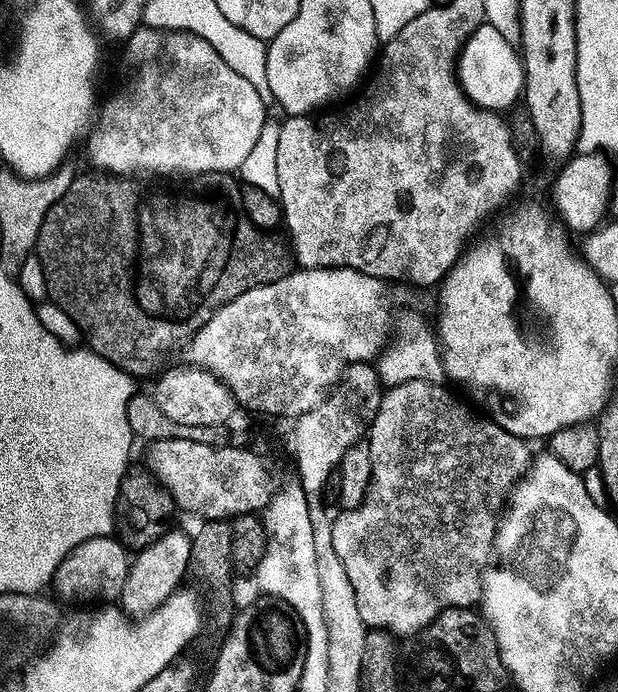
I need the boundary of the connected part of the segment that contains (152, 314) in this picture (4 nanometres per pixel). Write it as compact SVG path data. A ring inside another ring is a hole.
M99 170L89 171L89 176L73 175L70 186L54 206L46 214L42 222L42 230L36 239L34 255L40 259L42 273L45 275L47 299L55 301L58 307L66 312L77 324L83 343L91 351L106 358L110 363L123 368L129 376L139 378L155 373L161 367L160 363L171 354L175 348L183 349L192 336L214 315L220 307L233 302L240 294L266 283L277 282L294 268L294 260L289 249L275 244L267 232L255 228L244 215L240 206L240 189L237 177L232 174L221 175L219 172L202 172L192 174L183 184L180 178L156 178L153 184L143 184L143 179L135 175L117 176Z

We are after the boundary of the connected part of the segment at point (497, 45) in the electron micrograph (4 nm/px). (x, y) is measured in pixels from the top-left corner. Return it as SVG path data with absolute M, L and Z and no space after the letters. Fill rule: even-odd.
M487 22L464 44L458 61L458 79L460 87L472 103L489 110L505 110L521 99L524 91L524 66L519 51L494 26Z

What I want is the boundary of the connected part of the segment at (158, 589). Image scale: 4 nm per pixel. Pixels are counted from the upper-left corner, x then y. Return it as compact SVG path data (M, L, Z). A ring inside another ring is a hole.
M178 528L169 529L158 542L141 549L129 565L126 586L123 587L120 599L121 609L132 618L141 618L150 614L181 587L182 578L189 573L191 558L191 535Z

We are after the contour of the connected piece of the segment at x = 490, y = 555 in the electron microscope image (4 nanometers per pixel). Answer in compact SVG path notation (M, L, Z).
M415 380L391 385L381 395L380 412L372 419L366 436L372 446L372 460L376 463L376 472L396 473L389 480L377 479L370 489L368 499L363 504L359 504L356 508L343 509L339 513L341 516L337 515L332 522L335 550L338 558L342 558L342 566L346 566L350 584L354 586L358 614L362 618L365 629L382 628L400 638L415 636L434 618L438 618L438 614L442 614L448 608L472 608L481 603L484 595L484 574L494 560L496 527L500 525L500 517L512 489L528 475L534 459L534 452L528 449L529 441L525 437L510 434L487 415L477 411L475 407L467 408L454 393L447 392L444 387L443 383L431 384L425 380Z

